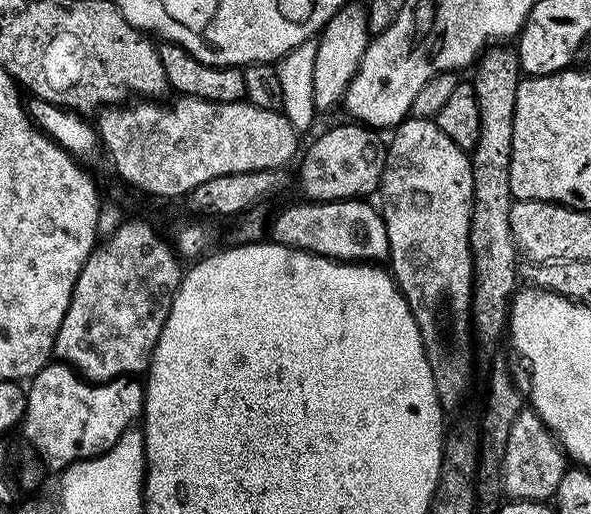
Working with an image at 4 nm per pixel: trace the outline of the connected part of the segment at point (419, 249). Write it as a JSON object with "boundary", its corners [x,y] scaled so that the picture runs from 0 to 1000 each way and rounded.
{"boundary":[[[697,226],[673,239],[651,298],[651,335],[645,346],[641,416],[651,430],[662,533],[685,576],[689,593],[712,642],[719,693],[729,710],[748,794],[773,792],[800,745],[804,675],[797,665],[794,603],[800,584],[800,502],[794,482],[794,432],[800,405],[800,346],[795,304],[743,251],[731,230]]]}

